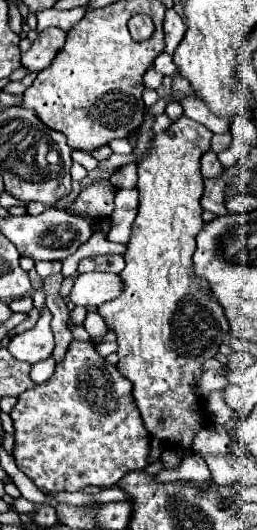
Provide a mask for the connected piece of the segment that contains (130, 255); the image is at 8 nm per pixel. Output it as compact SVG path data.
M183 115L171 123L165 133L151 139L153 151L137 165L139 213L131 225L133 233L125 251L127 265L119 273L123 279L123 293L97 307L107 329L117 335L117 369L133 383L133 397L149 435L161 439L163 443L169 441L177 449L191 449L197 431L211 425L209 413L205 411L205 401L195 389L203 375L203 363L217 355L219 345L229 335L229 323L221 305L215 301L209 285L191 271L195 237L203 229L203 209L199 203L203 195L203 175L199 159L209 149L211 137L213 133L207 127Z

